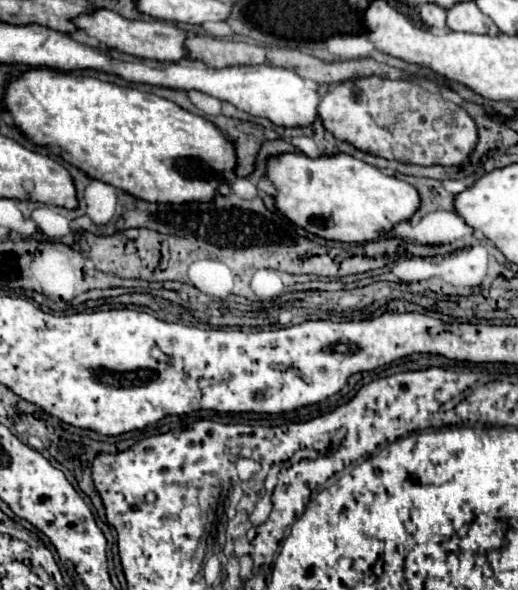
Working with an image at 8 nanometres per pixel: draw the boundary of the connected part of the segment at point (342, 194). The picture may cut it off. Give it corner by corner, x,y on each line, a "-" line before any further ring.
282,153
278,157
270,157
266,167
268,167
266,175
270,183
278,189
278,193
274,195
276,209
294,225
330,241
346,241
346,243
372,241
382,233
390,231
398,221
410,219
420,205
420,197
416,195
416,189
412,185
408,185
402,179
388,177
380,173
376,167
344,153
320,155
320,157
308,157
304,153

